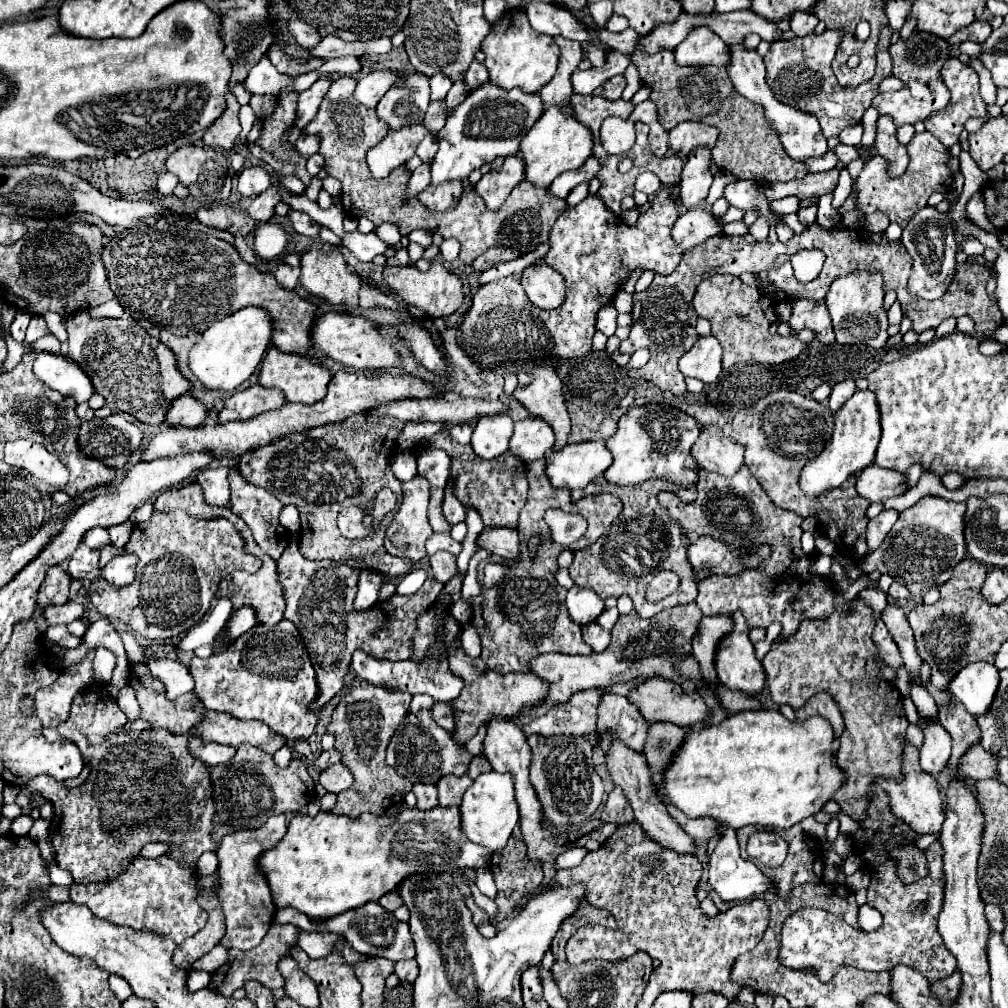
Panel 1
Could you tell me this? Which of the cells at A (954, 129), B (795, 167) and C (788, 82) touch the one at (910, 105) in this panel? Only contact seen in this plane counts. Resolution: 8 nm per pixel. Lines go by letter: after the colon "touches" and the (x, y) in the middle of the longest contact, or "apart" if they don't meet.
A: touches (947, 89)
B: apart
C: touches (890, 59)

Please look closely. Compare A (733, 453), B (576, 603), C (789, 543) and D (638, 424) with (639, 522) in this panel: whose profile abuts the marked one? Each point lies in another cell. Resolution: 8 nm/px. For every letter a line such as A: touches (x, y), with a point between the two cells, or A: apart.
A: apart
B: touches (590, 590)
C: touches (669, 514)
D: touches (650, 479)

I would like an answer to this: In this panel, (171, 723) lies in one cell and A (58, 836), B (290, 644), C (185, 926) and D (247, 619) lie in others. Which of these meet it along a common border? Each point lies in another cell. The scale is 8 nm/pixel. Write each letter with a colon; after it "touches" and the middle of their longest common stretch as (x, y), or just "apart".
A: touches (182, 733)
B: touches (200, 699)
C: apart
D: apart

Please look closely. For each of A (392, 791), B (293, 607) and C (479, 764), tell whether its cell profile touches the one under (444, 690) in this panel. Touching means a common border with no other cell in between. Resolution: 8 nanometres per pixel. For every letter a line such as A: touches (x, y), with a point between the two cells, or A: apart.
A: touches (383, 686)
B: touches (375, 657)
C: apart

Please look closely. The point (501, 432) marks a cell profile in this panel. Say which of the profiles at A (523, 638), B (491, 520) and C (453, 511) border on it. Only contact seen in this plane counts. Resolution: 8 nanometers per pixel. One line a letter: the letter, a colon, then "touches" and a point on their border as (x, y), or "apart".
A: apart
B: touches (484, 457)
C: apart

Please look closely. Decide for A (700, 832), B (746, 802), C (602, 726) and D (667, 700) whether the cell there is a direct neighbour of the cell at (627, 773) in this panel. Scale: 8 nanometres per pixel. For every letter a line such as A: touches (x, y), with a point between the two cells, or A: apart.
A: touches (679, 824)
B: touches (659, 796)
C: touches (623, 743)
D: apart

